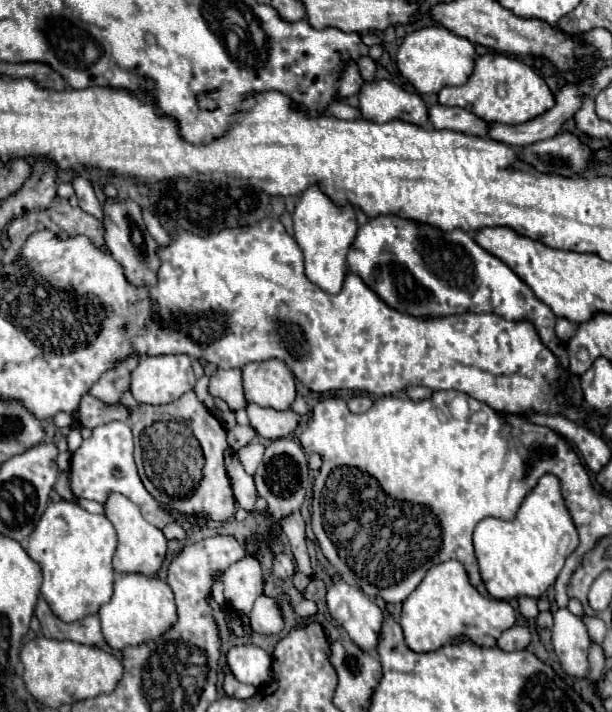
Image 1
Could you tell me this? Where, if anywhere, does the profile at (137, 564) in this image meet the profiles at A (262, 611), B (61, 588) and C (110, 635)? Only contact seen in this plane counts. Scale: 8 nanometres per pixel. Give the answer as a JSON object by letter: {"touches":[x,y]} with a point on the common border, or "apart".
{"A":"apart","B":{"touches":[117,540]},"C":{"touches":[136,573]}}

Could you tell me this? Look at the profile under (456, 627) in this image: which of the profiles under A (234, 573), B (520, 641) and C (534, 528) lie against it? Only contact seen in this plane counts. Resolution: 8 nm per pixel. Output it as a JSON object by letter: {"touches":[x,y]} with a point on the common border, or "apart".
{"A":"apart","B":{"touches":[504,631]},"C":{"touches":[498,599]}}

